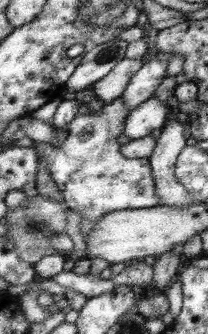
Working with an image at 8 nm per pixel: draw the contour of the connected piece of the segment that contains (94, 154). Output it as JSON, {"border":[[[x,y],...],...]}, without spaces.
{"border":[[[120,99],[105,105],[101,112],[77,114],[67,128],[53,126],[55,131],[61,130],[67,134],[67,138],[59,148],[53,148],[43,142],[34,142],[32,146],[43,159],[43,166],[53,177],[65,205],[83,215],[81,223],[83,238],[87,238],[87,234],[93,232],[93,227],[107,213],[159,205],[148,160],[127,159],[121,153],[121,144],[117,142],[123,135],[128,114],[125,102]]]}

